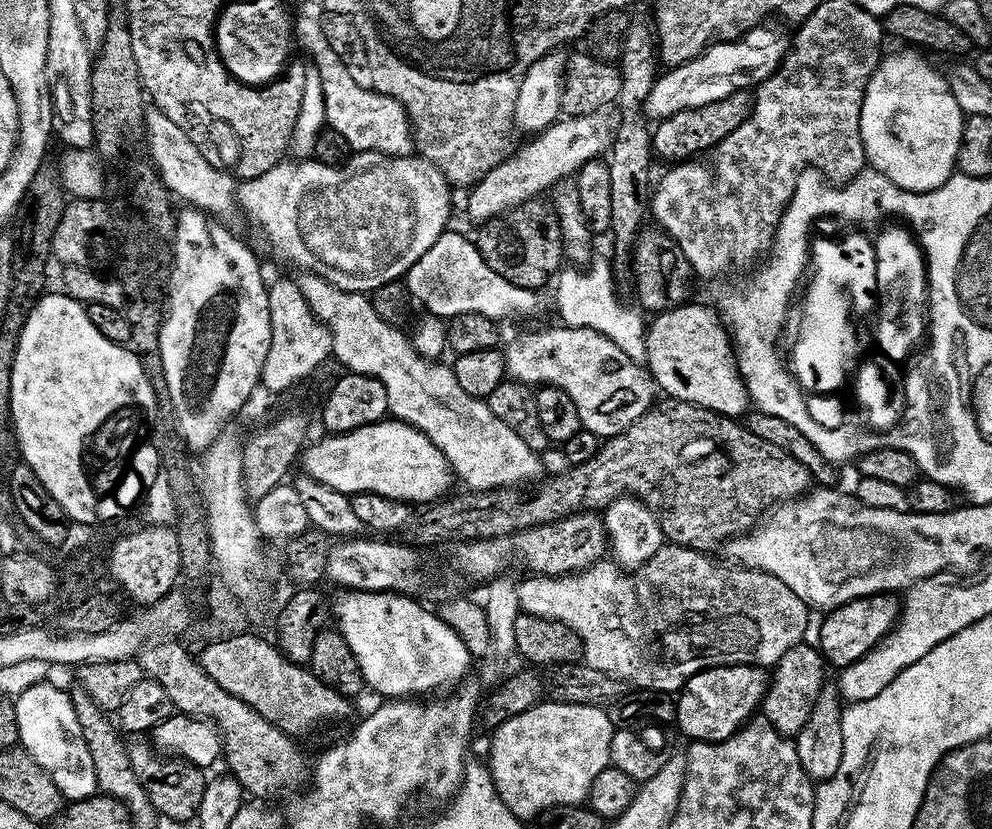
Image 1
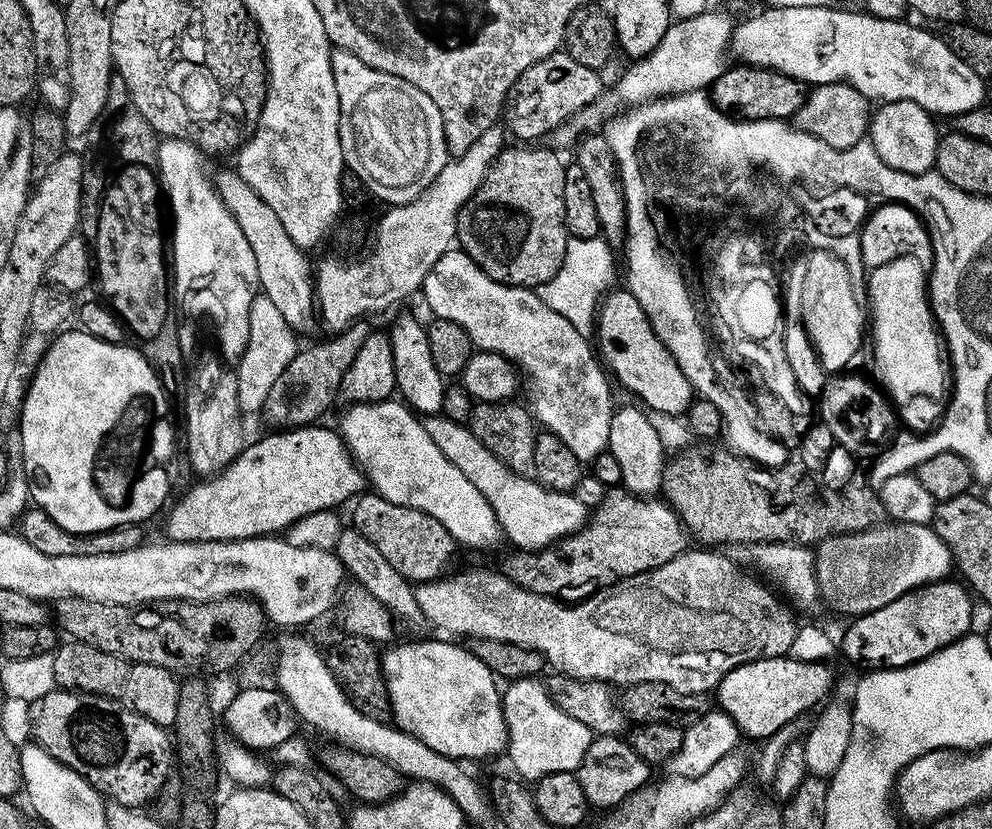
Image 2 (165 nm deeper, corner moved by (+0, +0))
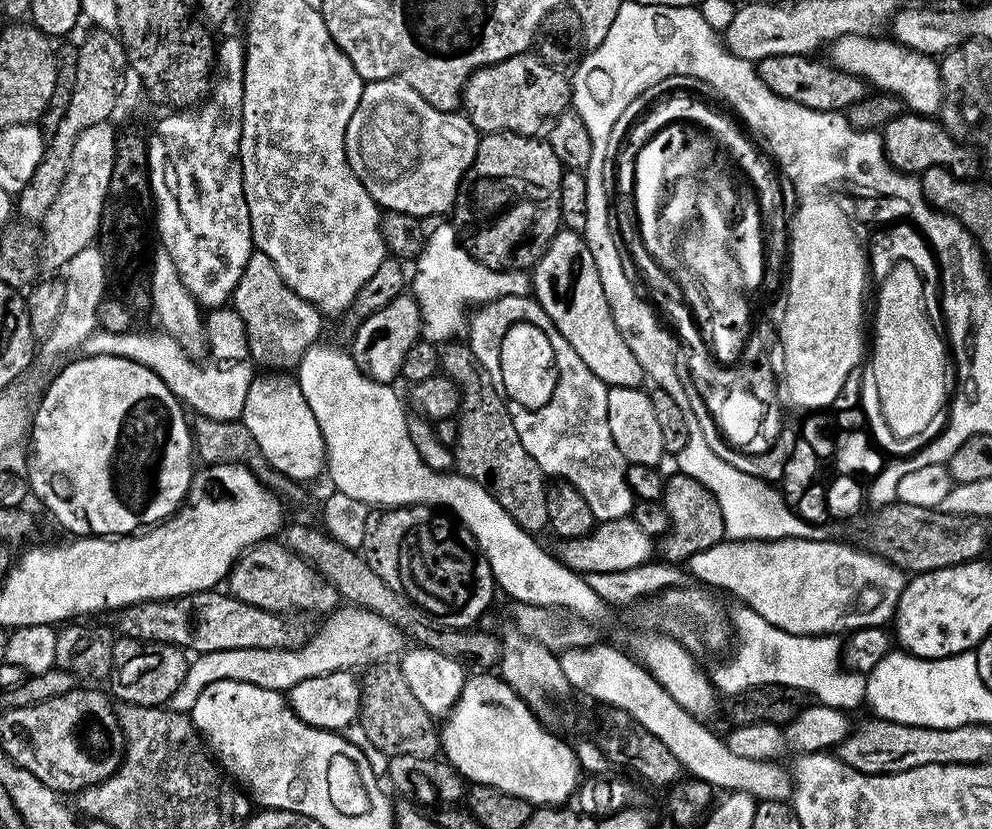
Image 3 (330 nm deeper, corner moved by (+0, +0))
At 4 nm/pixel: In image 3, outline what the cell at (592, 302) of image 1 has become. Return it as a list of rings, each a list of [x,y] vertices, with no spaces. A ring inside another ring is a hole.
[[[455,223],[440,224],[436,229],[427,233],[427,243],[421,250],[420,256],[414,261],[416,273],[410,276],[410,292],[420,303],[422,322],[420,323],[420,335],[432,345],[439,345],[449,338],[465,331],[466,312],[464,316],[464,304],[471,306],[483,306],[503,296],[527,296],[530,292],[530,276],[524,270],[501,270],[499,268],[487,268],[482,262],[478,262],[460,243]]]

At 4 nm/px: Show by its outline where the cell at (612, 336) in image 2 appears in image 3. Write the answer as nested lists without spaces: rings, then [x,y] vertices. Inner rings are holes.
[[[571,230],[557,232],[550,246],[542,254],[542,258],[531,269],[530,292],[536,303],[542,306],[542,310],[554,322],[554,326],[574,346],[574,354],[590,366],[590,370],[609,388],[641,387],[646,377],[638,358],[634,358],[634,350],[626,346],[626,338],[622,338],[622,330],[614,322],[614,314],[606,302],[606,294],[602,290],[602,278],[598,278],[598,266],[594,266],[594,254],[590,254],[590,246],[585,242],[583,235]]]

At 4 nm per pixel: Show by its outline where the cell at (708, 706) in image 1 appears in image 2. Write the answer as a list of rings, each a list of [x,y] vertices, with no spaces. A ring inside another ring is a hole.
[[[791,655],[765,656],[762,660],[751,660],[739,664],[720,678],[719,684],[714,689],[719,710],[724,712],[737,724],[739,731],[749,736],[752,740],[763,742],[778,730],[789,727],[803,712],[808,712],[812,707],[823,705],[829,699],[828,691],[832,688],[831,663],[823,660],[802,661],[793,659]]]

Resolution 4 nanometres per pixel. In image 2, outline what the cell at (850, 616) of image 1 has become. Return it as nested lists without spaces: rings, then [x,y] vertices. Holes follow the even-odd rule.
[[[952,578],[936,580],[933,584],[924,584],[921,588],[902,594],[894,602],[886,602],[878,610],[870,610],[855,617],[844,632],[844,652],[852,660],[865,660],[868,666],[885,668],[905,668],[932,656],[940,648],[950,646],[955,640],[969,635],[972,624],[972,600],[969,589],[963,583],[955,584]]]

